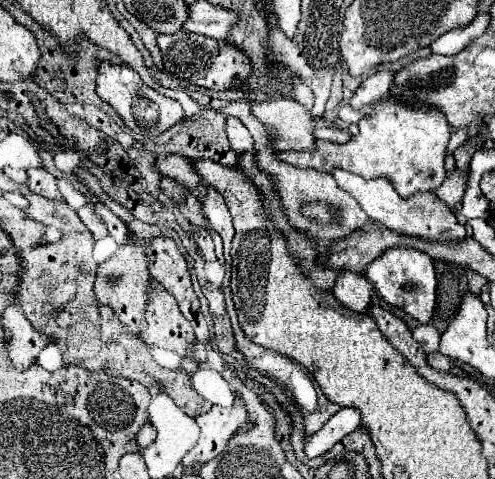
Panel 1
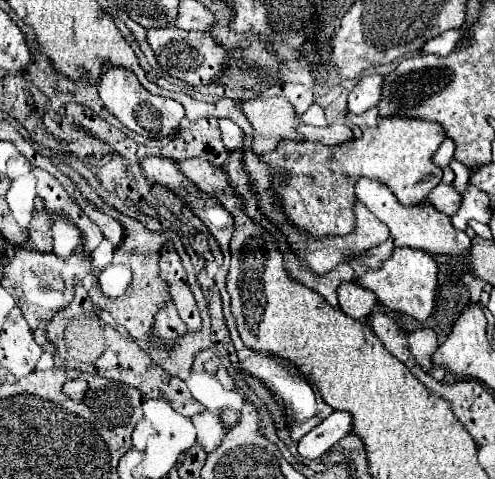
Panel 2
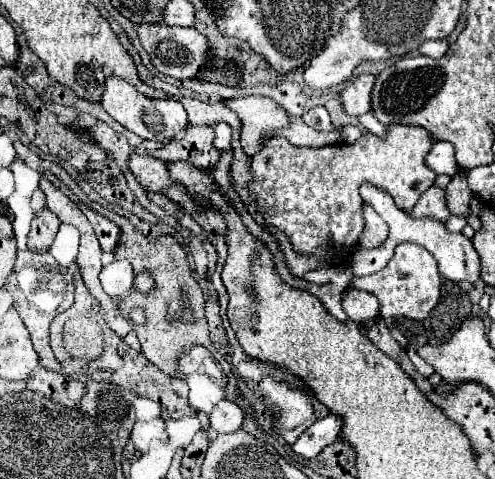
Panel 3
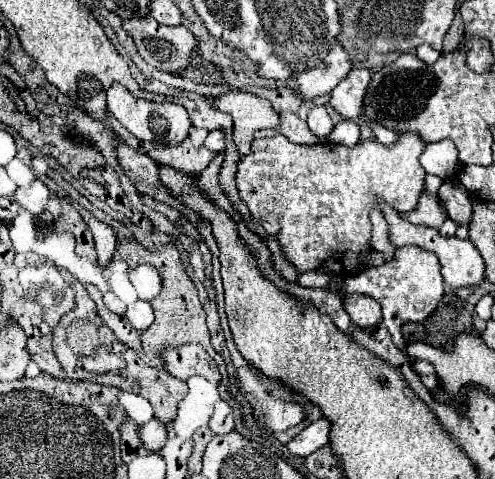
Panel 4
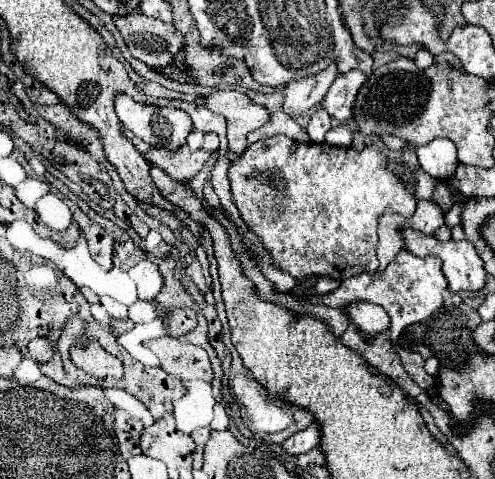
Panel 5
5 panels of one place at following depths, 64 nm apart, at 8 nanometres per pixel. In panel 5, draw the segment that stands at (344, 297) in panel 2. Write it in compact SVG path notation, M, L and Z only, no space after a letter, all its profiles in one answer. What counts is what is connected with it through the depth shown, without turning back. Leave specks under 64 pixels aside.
M352 302L346 308L348 318L368 336L376 336L380 332L388 330L388 314L378 306L378 304L368 304L368 302Z

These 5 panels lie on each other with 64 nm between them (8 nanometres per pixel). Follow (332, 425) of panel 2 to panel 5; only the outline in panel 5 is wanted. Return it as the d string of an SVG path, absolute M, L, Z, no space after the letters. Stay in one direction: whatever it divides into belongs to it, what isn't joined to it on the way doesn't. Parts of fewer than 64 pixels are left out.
M316 422L310 424L306 430L296 432L294 436L290 436L290 438L282 444L282 448L284 448L288 454L292 454L292 456L310 452L312 448L320 446L320 440L322 440L322 432L320 432L320 428L322 428L322 426L318 426Z

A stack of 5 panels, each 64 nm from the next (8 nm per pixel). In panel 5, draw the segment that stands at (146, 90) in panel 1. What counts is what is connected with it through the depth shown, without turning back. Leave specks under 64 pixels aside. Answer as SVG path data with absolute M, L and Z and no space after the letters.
M118 92L114 96L114 112L118 114L124 128L128 128L136 138L140 138L152 146L176 150L178 146L182 146L186 142L186 136L192 132L192 120L184 110L172 108L172 106L162 108L162 106L152 106L152 104L142 104L142 102L138 104L124 92Z

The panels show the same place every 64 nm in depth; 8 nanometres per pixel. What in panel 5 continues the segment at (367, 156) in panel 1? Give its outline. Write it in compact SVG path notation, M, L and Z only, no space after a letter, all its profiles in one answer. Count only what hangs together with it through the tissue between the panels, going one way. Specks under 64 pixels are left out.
M272 136L272 138L262 138L262 140L254 142L254 144L250 144L248 150L238 160L232 162L232 166L228 170L228 176L230 176L230 186L232 186L234 202L236 202L238 210L242 212L242 218L262 238L264 246L272 252L272 258L274 258L278 268L290 272L296 280L302 280L306 276L330 276L334 280L344 280L344 278L350 278L350 276L358 276L360 272L376 272L378 270L378 260L376 260L376 244L378 244L378 240L376 240L376 224L378 224L378 216L382 216L382 214L412 216L412 212L416 210L416 198L414 198L416 176L414 176L414 170L418 170L420 164L418 164L418 156L416 156L414 146L404 144L400 160L412 172L410 182L406 182L404 178L400 178L396 172L392 172L388 168L390 158L376 144L370 144L370 146L364 146L362 150L356 150L356 148L330 146L326 142L322 142L322 144L312 144L312 142L310 144L298 144L298 142L294 142L294 140L286 138L286 136Z

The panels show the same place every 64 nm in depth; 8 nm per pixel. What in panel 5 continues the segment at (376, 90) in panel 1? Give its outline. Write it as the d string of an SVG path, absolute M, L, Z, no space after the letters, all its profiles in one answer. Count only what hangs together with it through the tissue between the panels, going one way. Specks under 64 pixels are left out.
M350 70L346 74L340 74L336 82L330 86L326 98L322 100L322 108L340 122L352 120L354 102L364 80L368 80L368 76L360 70Z

